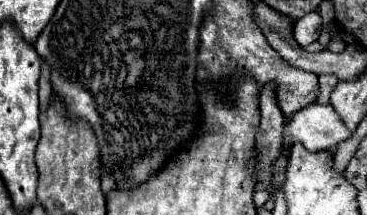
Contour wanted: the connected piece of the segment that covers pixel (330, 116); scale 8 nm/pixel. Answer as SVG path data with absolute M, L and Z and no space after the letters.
M309 105L291 115L291 119L285 123L281 143L285 147L303 143L307 151L315 153L333 149L347 137L349 131L331 105Z

